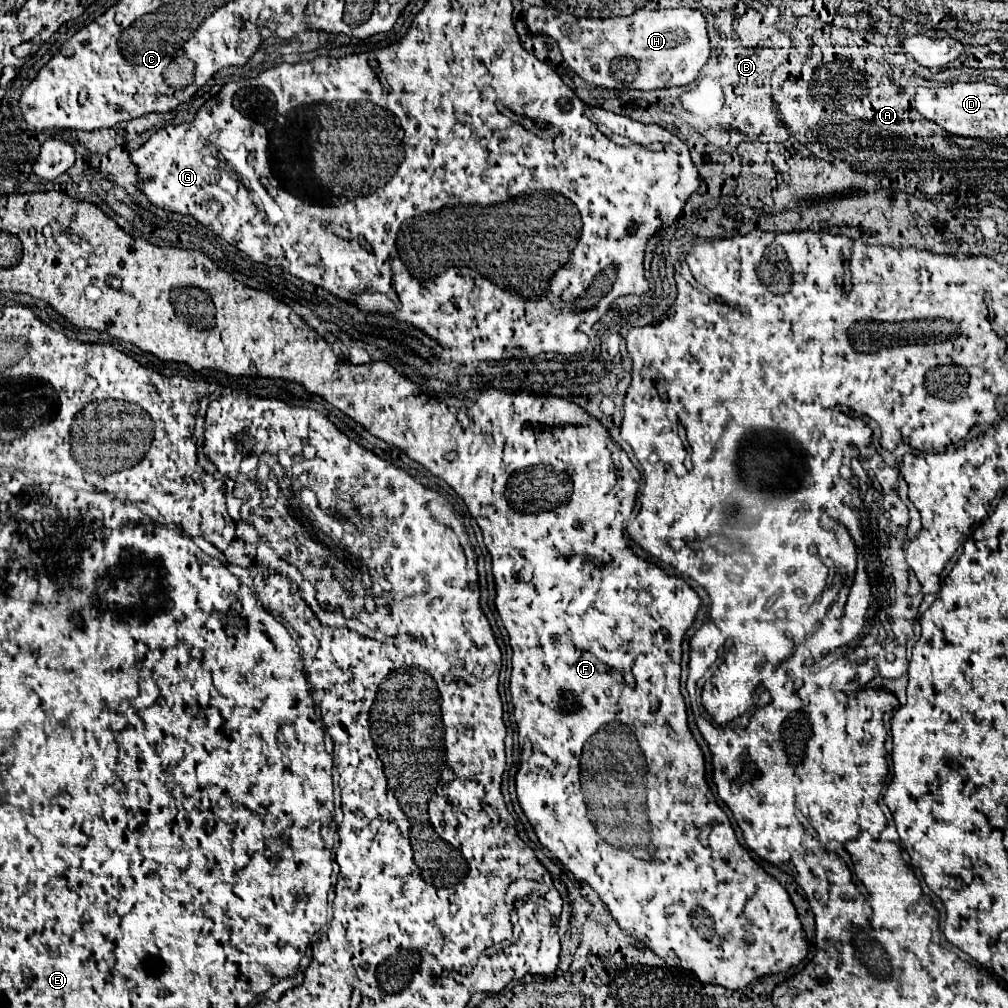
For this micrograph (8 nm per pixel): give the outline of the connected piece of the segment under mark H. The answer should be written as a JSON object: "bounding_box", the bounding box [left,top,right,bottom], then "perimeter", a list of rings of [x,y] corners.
{"bounding_box":[526,7,710,89],"perimeter":[[[526,7],[526,23],[532,33],[542,33],[552,37],[562,51],[564,61],[590,85],[602,89],[668,89],[668,87],[686,87],[690,85],[702,65],[710,57],[710,41],[706,31],[706,19],[696,9],[662,9],[662,11],[646,11],[640,9],[630,17],[606,17],[606,19],[590,19],[590,17],[574,17],[548,7]]]}

